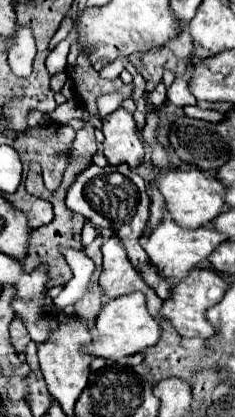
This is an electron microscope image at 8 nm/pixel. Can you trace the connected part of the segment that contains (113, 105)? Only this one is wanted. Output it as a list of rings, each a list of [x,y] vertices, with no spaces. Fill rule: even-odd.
[[[133,83],[123,85],[121,89],[117,89],[117,91],[111,93],[111,95],[99,97],[99,113],[101,113],[103,117],[111,115],[111,113],[113,113],[117,107],[121,107],[121,103],[123,103],[127,97],[131,97],[131,95],[133,95]]]

